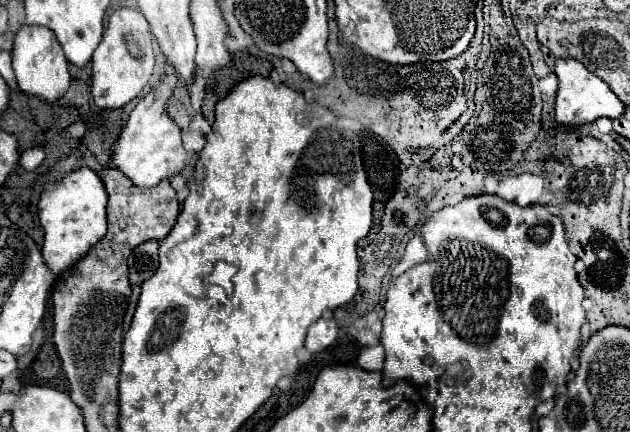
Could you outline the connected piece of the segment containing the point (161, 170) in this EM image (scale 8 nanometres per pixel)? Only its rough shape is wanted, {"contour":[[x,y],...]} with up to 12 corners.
{"contour":[[159,85],[129,113],[111,163],[135,187],[181,173],[195,153],[165,103]]}

